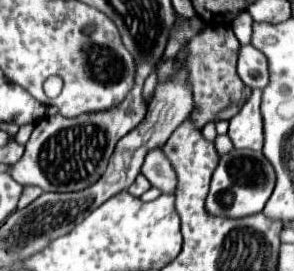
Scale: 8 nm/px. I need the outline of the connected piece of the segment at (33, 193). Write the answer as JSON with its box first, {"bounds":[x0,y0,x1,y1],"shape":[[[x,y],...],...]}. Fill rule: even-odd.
{"bounds":[18,187,44,209],"shape":[[[24,187],[24,191],[22,191],[22,197],[18,199],[18,207],[22,209],[22,207],[26,207],[28,203],[32,203],[36,197],[40,197],[44,191],[42,189],[38,189],[38,187]]]}

